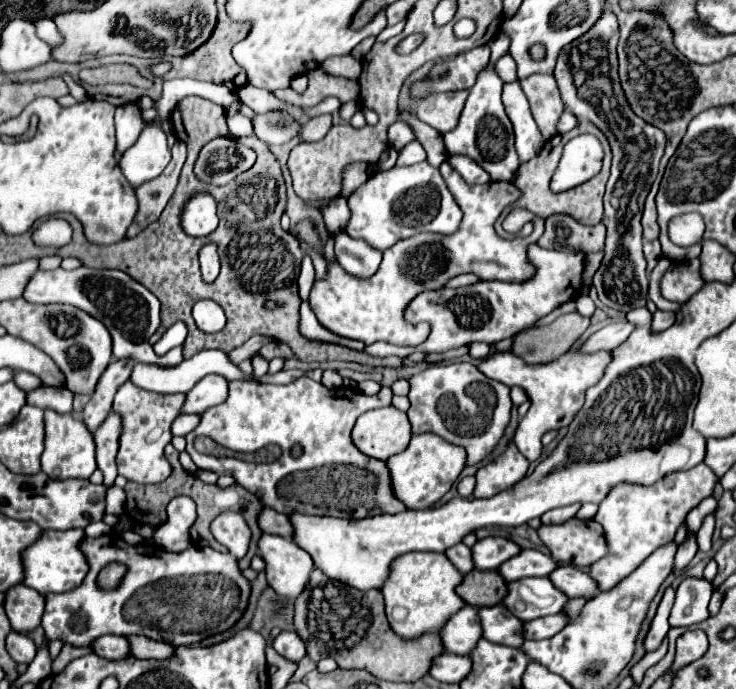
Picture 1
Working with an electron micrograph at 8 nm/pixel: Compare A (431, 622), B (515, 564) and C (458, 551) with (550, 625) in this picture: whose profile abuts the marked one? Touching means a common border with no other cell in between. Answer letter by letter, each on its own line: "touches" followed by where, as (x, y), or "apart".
A: apart
B: apart
C: apart

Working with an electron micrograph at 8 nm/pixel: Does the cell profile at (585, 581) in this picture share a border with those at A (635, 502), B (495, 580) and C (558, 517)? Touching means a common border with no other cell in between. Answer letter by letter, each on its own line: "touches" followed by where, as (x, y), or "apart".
A: touches (594, 581)
B: apart
C: apart

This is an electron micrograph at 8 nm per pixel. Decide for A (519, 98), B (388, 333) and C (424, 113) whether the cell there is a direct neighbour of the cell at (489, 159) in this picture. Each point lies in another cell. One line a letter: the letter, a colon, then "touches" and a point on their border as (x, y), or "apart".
A: touches (510, 123)
B: touches (501, 181)
C: touches (461, 111)

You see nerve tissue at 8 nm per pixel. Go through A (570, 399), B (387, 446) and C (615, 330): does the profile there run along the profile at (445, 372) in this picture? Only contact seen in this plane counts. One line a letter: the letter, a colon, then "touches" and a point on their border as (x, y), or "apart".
A: touches (490, 377)
B: touches (410, 423)
C: apart

